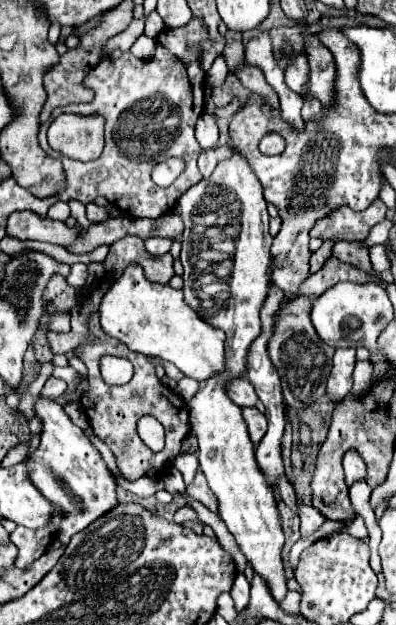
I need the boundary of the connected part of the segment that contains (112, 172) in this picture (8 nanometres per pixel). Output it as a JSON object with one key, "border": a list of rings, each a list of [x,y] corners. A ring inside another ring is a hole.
{"border":[[[191,17],[183,27],[165,27],[155,37],[157,49],[151,59],[143,61],[131,53],[123,53],[117,59],[103,57],[99,65],[87,73],[83,85],[95,91],[95,99],[89,105],[65,105],[53,109],[51,119],[39,129],[39,145],[49,157],[63,163],[65,189],[59,193],[59,199],[79,199],[81,203],[89,203],[103,195],[125,215],[157,219],[173,209],[175,199],[179,199],[187,187],[201,181],[197,157],[203,149],[195,139],[195,121],[203,111],[205,71],[199,57],[203,53],[201,43],[207,36],[207,28],[199,17]],[[61,113],[101,113],[105,117],[105,151],[99,159],[89,163],[71,161],[49,147],[47,127]],[[169,157],[183,159],[185,169],[173,185],[157,187],[151,179],[151,171],[157,163]]]}

